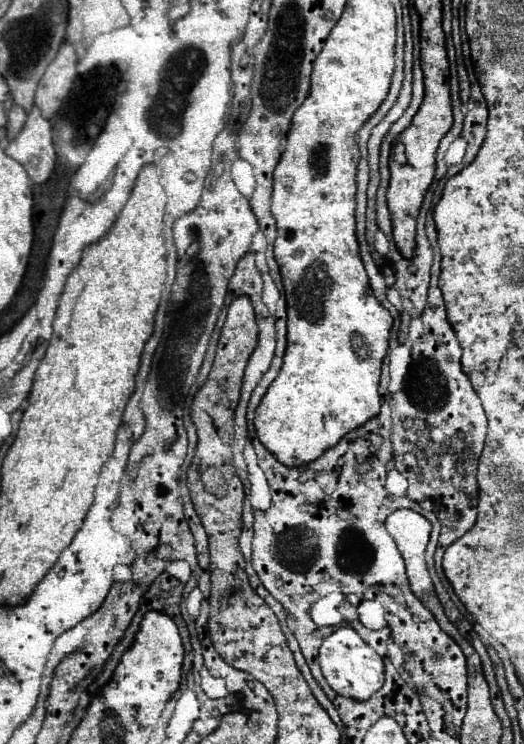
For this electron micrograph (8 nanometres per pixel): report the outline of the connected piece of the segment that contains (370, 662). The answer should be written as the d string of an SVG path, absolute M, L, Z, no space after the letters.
M340 627L330 637L326 637L320 647L318 659L320 659L320 667L322 667L322 673L328 681L328 685L338 695L364 701L364 699L372 697L374 693L378 693L378 689L384 683L382 657L372 647L368 647L352 627Z

